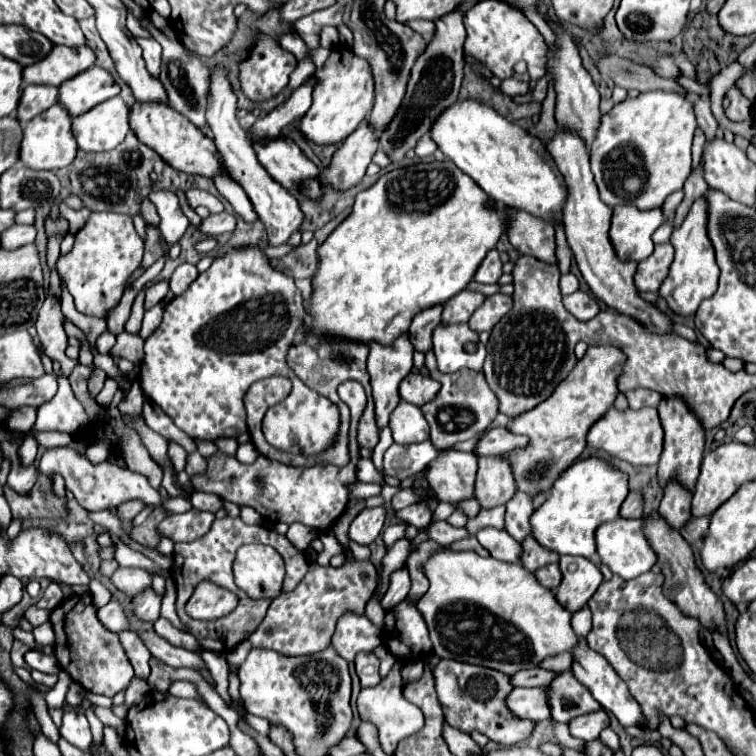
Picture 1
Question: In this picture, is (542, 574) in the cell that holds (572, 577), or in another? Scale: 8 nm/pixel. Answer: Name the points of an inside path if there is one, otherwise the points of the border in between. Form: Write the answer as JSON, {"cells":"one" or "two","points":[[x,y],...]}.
{"cells":"two","points":[[554,592],[556,592],[557,587],[559,587],[562,581],[560,564]]}

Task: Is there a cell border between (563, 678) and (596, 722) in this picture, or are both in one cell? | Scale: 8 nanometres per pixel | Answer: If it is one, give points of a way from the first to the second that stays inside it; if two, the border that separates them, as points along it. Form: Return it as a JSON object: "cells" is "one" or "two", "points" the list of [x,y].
{"cells":"two","points":[[568,725],[570,723],[570,720],[576,719],[581,715],[587,715],[587,713],[597,712],[599,711],[599,709],[602,708]]}

